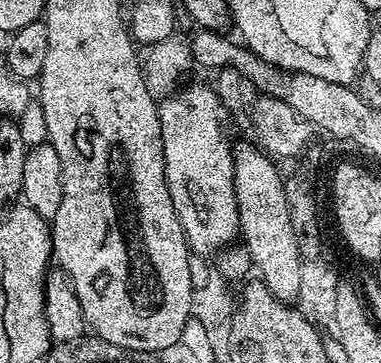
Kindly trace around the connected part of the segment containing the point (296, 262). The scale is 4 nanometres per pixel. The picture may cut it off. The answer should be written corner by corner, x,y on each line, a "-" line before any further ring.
254,142
251,143
241,143
239,145
237,143
232,150
235,200
238,201
240,234
242,240
245,239
243,243
256,272
259,271
260,273
258,275
260,280
279,300
291,303
298,298
301,289
300,269
303,258
295,233
293,233
289,209
287,209
287,183
285,179
282,179
276,167
278,164
262,148
259,148

